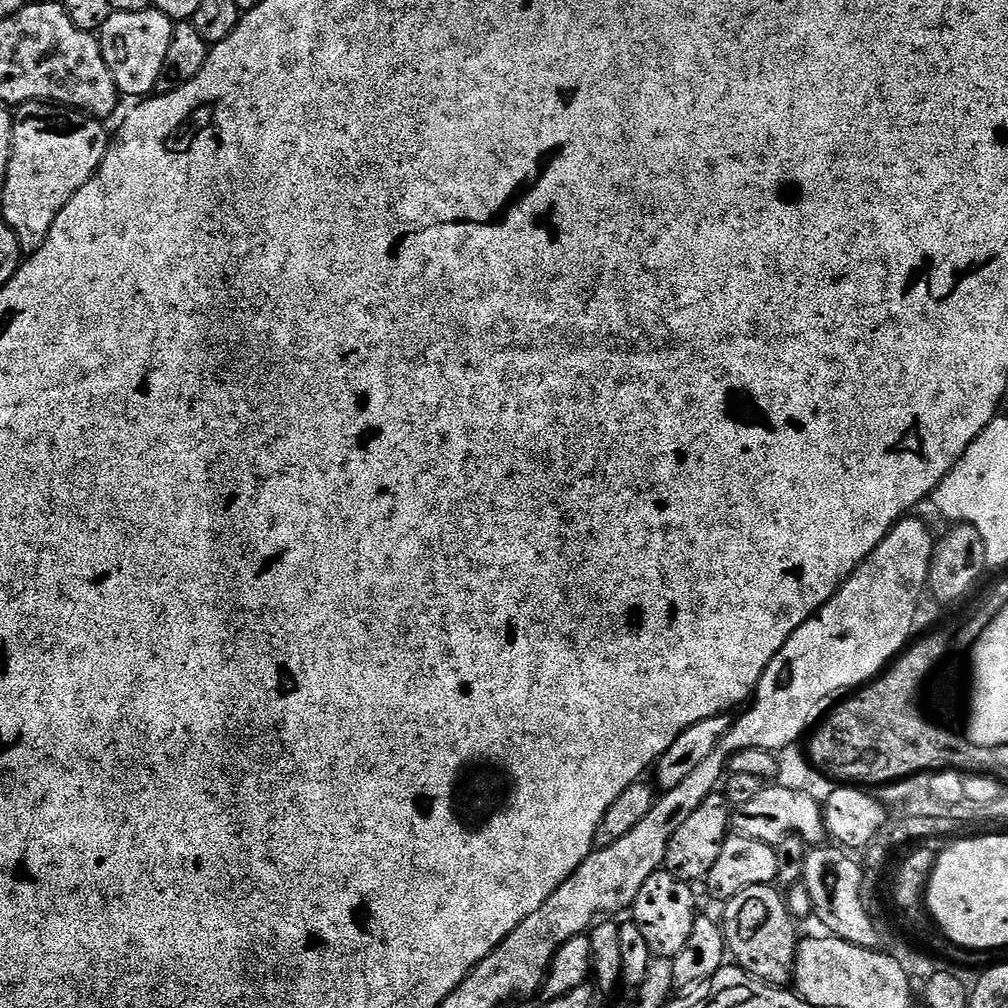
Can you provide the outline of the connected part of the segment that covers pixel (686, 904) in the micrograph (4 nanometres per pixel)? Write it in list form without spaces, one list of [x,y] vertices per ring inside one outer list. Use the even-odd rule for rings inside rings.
[[[661,870],[650,874],[642,890],[638,890],[638,898],[634,898],[630,909],[630,920],[642,932],[642,938],[646,940],[646,946],[652,951],[653,957],[660,959],[661,956],[664,962],[670,962],[680,953],[682,946],[690,942],[690,934],[698,915],[692,888],[689,881],[679,880],[666,870]]]

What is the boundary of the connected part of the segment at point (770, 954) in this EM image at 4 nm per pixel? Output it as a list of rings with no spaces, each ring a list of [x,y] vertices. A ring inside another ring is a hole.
[[[759,884],[734,894],[723,905],[722,931],[727,951],[736,959],[735,967],[761,985],[788,986],[794,980],[798,935],[783,898],[774,889],[772,884]]]

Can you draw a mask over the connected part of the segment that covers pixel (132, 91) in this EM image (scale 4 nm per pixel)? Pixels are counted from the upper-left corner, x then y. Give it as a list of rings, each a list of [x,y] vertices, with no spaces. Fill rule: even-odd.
[[[154,7],[138,14],[113,12],[110,18],[106,18],[98,33],[100,49],[121,97],[148,98],[156,92],[156,83],[166,66],[166,50],[170,50],[173,27],[174,21]]]

